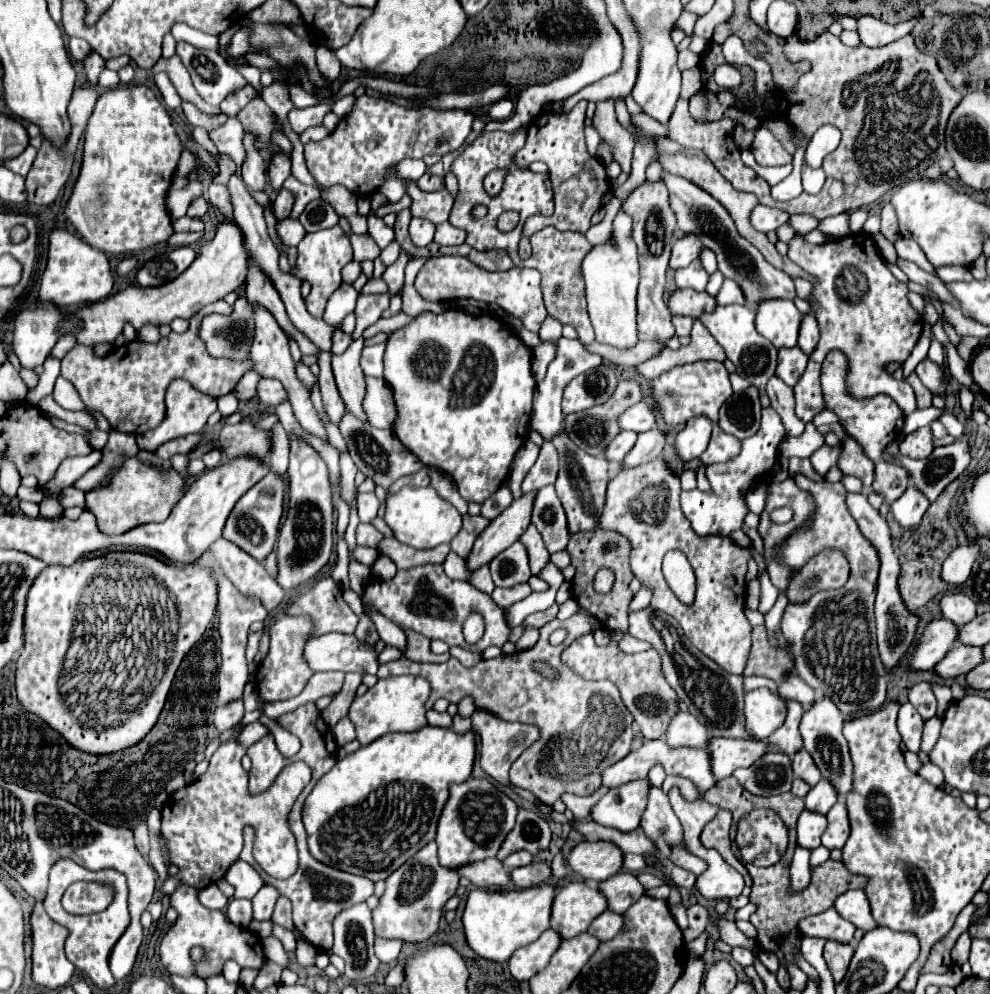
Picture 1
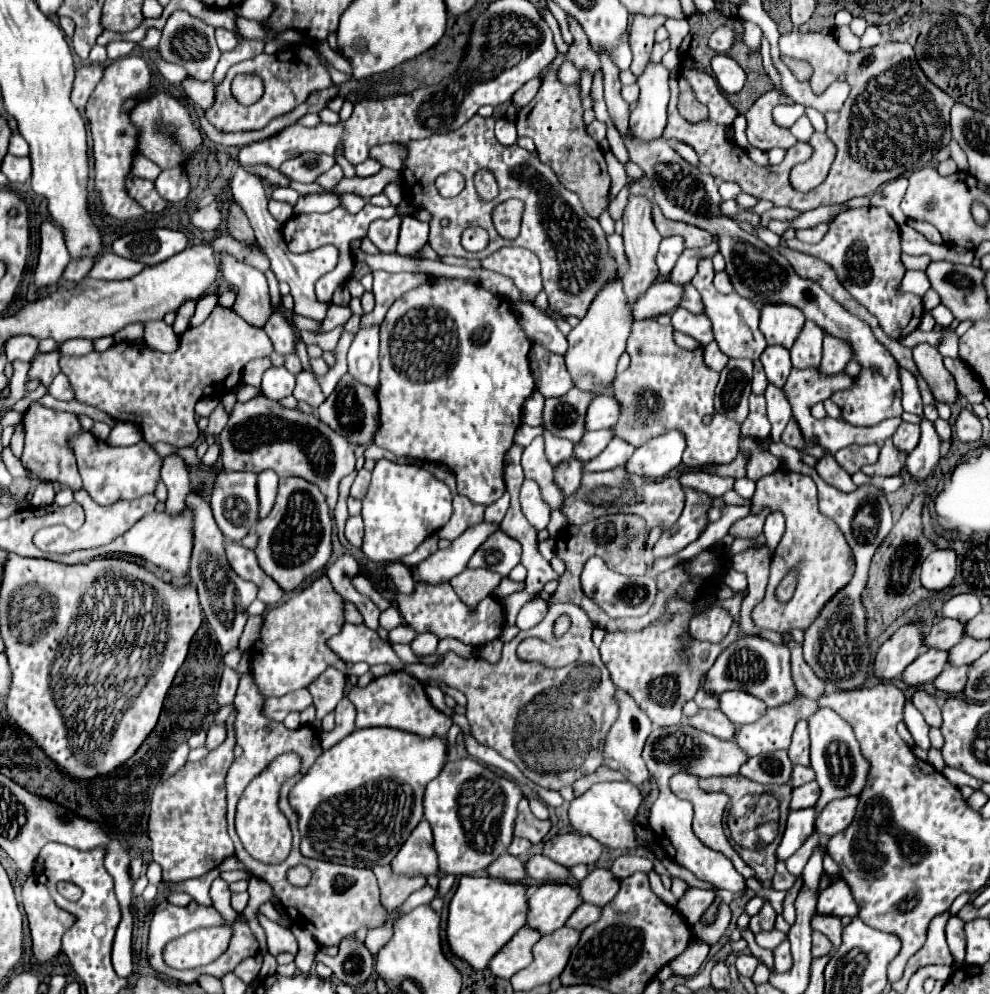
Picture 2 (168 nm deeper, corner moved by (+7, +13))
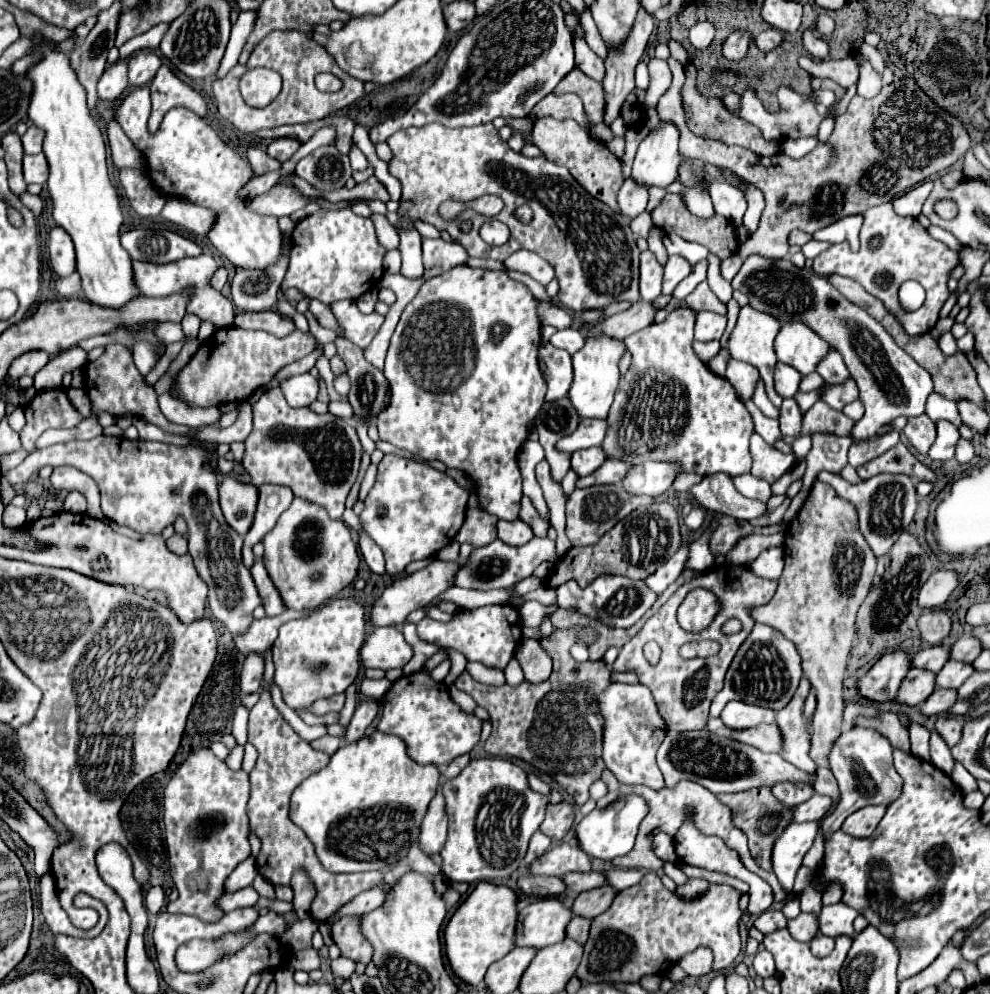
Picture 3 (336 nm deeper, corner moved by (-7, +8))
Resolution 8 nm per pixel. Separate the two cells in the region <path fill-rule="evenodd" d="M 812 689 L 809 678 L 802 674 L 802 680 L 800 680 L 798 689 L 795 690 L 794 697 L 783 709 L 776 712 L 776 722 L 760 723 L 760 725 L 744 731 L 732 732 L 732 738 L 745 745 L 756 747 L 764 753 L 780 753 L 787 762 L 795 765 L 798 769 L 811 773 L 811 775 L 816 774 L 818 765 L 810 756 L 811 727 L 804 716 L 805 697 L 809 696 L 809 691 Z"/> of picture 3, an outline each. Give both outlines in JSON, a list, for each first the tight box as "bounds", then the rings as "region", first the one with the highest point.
[{"bounds":[776,674,818,775],"region":[[[802,674],[794,697],[776,712],[776,723],[783,734],[783,746],[780,755],[787,762],[811,775],[816,774],[818,765],[810,756],[811,727],[804,716],[805,697],[813,688],[806,675]]]},{"bounds":[731,722,783,753],"region":[[[776,722],[770,724],[760,723],[760,725],[744,731],[732,732],[731,736],[740,743],[756,747],[764,753],[782,752],[783,734]]]}]

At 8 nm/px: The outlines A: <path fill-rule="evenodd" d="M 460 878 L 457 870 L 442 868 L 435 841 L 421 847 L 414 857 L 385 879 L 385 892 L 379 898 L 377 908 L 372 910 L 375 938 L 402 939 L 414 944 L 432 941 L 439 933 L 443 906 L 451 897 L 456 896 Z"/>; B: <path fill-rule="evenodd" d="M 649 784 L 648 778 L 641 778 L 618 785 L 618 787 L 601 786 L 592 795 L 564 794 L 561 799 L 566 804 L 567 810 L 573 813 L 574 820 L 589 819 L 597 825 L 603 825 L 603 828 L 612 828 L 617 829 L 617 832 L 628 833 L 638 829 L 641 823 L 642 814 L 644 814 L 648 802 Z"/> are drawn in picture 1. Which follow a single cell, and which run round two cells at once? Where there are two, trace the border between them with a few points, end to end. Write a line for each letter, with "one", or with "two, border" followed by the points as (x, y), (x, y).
A: one
B: two, border (609, 788), (591, 807), (588, 818)

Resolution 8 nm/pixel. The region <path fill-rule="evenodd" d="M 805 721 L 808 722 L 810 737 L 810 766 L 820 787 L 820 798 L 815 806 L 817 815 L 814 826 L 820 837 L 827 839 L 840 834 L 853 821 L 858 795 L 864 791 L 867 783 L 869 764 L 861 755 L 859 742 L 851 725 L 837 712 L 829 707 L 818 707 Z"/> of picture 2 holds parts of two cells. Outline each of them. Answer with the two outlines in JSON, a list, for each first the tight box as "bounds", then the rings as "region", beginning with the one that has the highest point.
[{"bounds":[805,707,869,813],"region":[[[818,707],[805,721],[808,722],[810,737],[810,766],[815,772],[816,782],[820,787],[820,798],[815,806],[818,813],[831,800],[860,795],[867,783],[869,764],[861,755],[859,742],[854,736],[851,725],[837,712],[829,707]]]},{"bounds":[815,796,858,839],"region":[[[845,796],[842,799],[831,800],[816,815],[815,831],[822,839],[840,834],[855,817],[858,796]]]}]

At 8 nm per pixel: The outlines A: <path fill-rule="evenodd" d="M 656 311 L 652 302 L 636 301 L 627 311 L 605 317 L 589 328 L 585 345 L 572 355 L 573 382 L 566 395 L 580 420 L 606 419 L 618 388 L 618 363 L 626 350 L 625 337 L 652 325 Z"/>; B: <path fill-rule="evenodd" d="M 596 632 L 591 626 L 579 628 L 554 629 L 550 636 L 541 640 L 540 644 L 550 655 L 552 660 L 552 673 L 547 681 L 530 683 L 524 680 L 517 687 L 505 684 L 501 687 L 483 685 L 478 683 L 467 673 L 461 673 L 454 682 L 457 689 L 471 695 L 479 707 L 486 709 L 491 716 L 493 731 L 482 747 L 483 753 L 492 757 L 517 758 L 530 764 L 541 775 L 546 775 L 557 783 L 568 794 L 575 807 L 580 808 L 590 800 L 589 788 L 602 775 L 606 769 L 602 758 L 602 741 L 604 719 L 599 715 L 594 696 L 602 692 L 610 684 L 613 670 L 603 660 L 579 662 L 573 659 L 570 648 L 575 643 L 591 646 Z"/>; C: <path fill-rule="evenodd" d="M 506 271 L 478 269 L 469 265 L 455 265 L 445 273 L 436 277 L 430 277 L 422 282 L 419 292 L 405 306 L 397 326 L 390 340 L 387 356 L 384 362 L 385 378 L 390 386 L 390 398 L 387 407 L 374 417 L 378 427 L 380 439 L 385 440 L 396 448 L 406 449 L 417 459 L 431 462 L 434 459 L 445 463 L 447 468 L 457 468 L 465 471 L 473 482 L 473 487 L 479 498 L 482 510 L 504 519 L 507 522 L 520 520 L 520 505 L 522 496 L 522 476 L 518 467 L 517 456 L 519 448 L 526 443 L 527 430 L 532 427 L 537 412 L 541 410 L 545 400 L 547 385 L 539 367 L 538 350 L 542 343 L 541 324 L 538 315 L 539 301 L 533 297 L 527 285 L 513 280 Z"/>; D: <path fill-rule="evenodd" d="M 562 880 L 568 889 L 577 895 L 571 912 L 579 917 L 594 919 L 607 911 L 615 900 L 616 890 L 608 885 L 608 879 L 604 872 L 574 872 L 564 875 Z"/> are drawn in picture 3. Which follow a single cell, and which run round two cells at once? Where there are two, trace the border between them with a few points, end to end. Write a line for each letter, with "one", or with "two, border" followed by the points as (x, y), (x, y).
A: two, border (586, 340), (589, 337), (599, 335), (623, 340)
B: one
C: one
D: two, border (607, 885), (583, 890), (577, 894)

